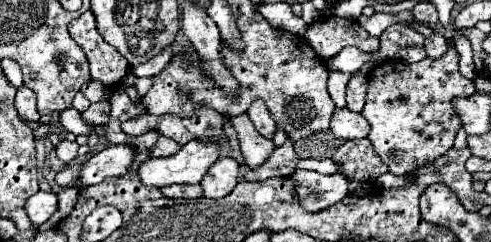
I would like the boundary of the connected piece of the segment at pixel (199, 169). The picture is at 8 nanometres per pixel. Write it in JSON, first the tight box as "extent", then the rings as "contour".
{"extent":[139,140,219,188],"contour":[[[193,140],[185,144],[175,156],[149,158],[139,166],[139,180],[149,188],[163,188],[171,184],[199,184],[211,164],[219,158],[215,142]]]}

